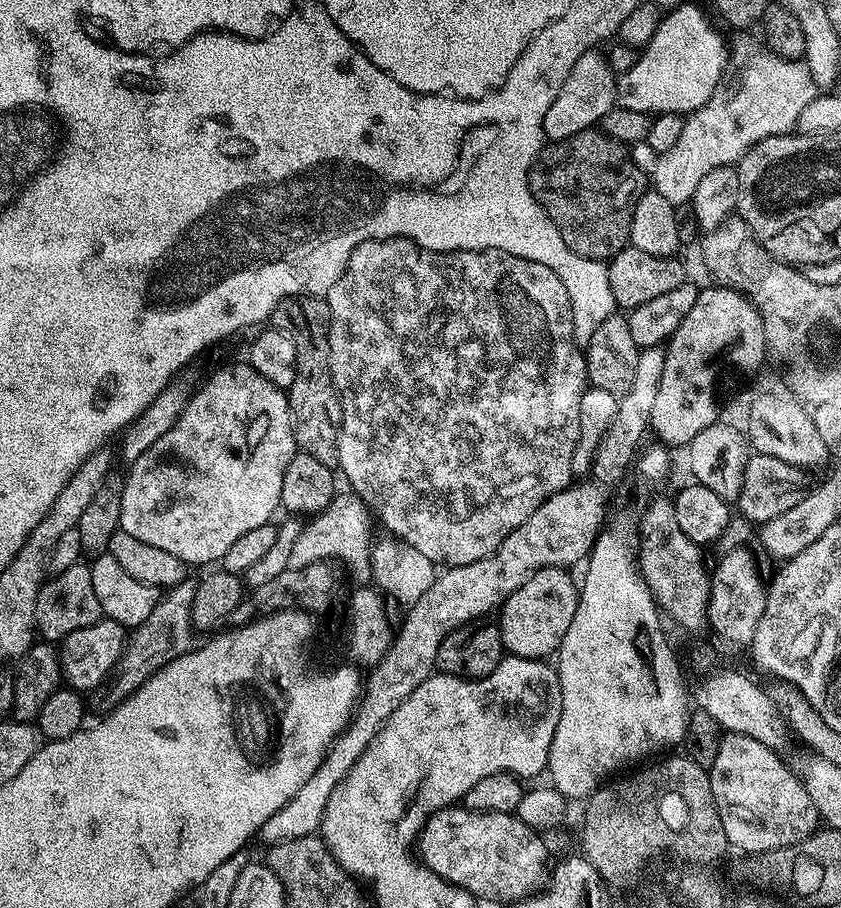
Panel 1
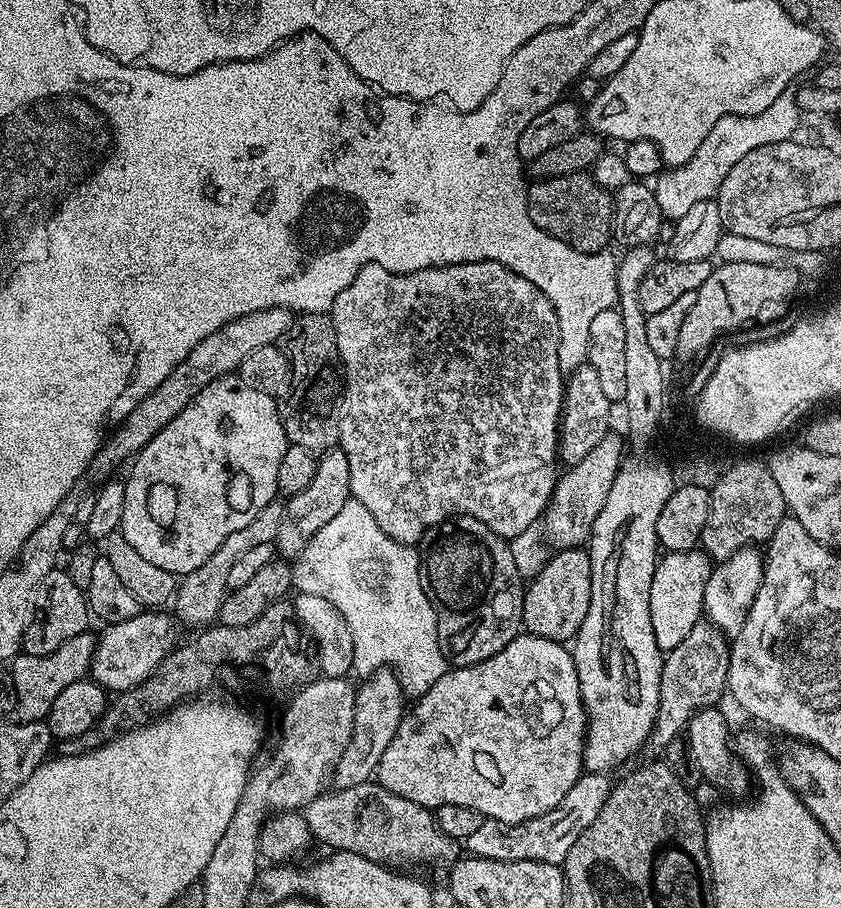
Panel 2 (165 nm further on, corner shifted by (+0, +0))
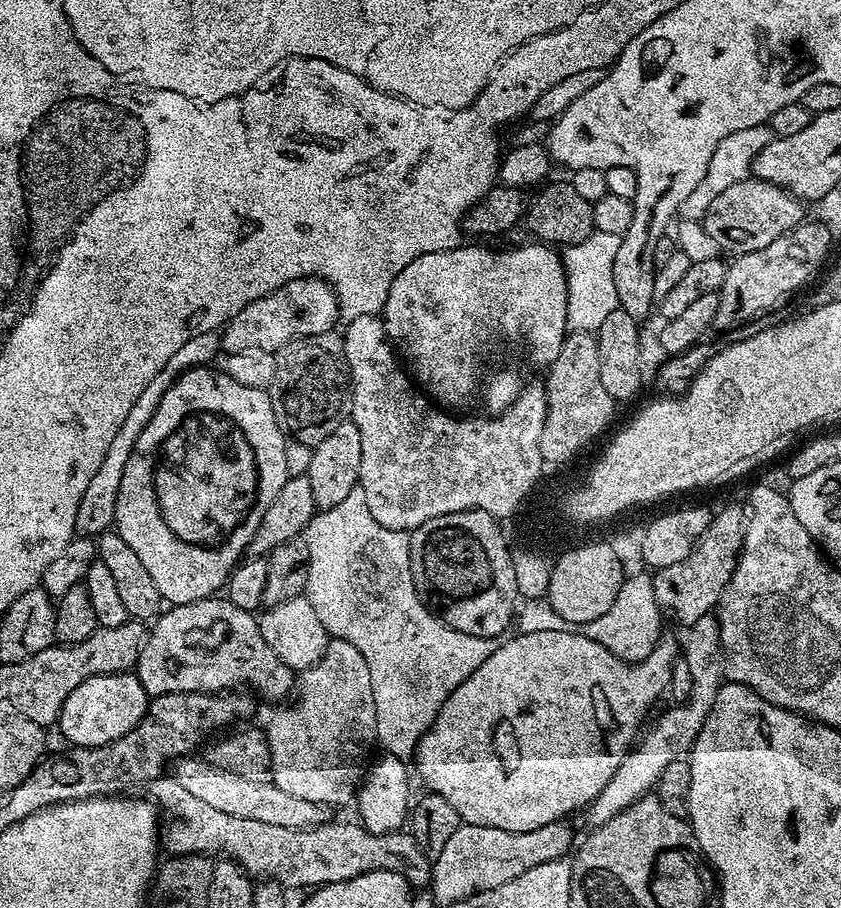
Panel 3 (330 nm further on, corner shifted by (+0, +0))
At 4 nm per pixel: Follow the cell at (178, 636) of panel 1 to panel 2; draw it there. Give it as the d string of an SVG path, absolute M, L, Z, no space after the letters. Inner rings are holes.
M272 501L262 508L249 525L240 530L234 530L206 560L202 562L198 570L183 577L177 585L176 595L172 600L172 609L175 619L181 625L196 626L200 628L213 623L218 617L221 602L224 601L229 591L228 580L231 567L238 562L242 555L246 554L251 547L273 543L277 536L278 526L283 516L283 505L279 501ZM184 623L184 624L183 624Z

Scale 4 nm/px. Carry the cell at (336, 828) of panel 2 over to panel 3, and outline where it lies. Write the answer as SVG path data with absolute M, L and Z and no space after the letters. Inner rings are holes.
M181 758L175 761L175 783L186 790L186 794L194 794L194 798L206 802L206 806L215 806L222 814L234 814L234 818L254 818L254 822L267 822L269 826L286 826L290 830L299 828L316 828L320 824L329 823L329 805L319 802L306 802L306 798L294 798L294 794L286 794L286 790L278 790L271 782L255 784L250 778L238 778L238 774L230 774L230 770L222 770L218 766L208 764L202 758Z

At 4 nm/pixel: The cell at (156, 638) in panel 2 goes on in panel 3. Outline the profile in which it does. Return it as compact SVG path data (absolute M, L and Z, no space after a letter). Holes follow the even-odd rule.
M226 598L171 605L155 617L152 626L134 669L149 697L176 692L224 694L243 688L253 688L264 700L283 701L293 695L293 670L266 646L259 619L246 610L238 610Z

